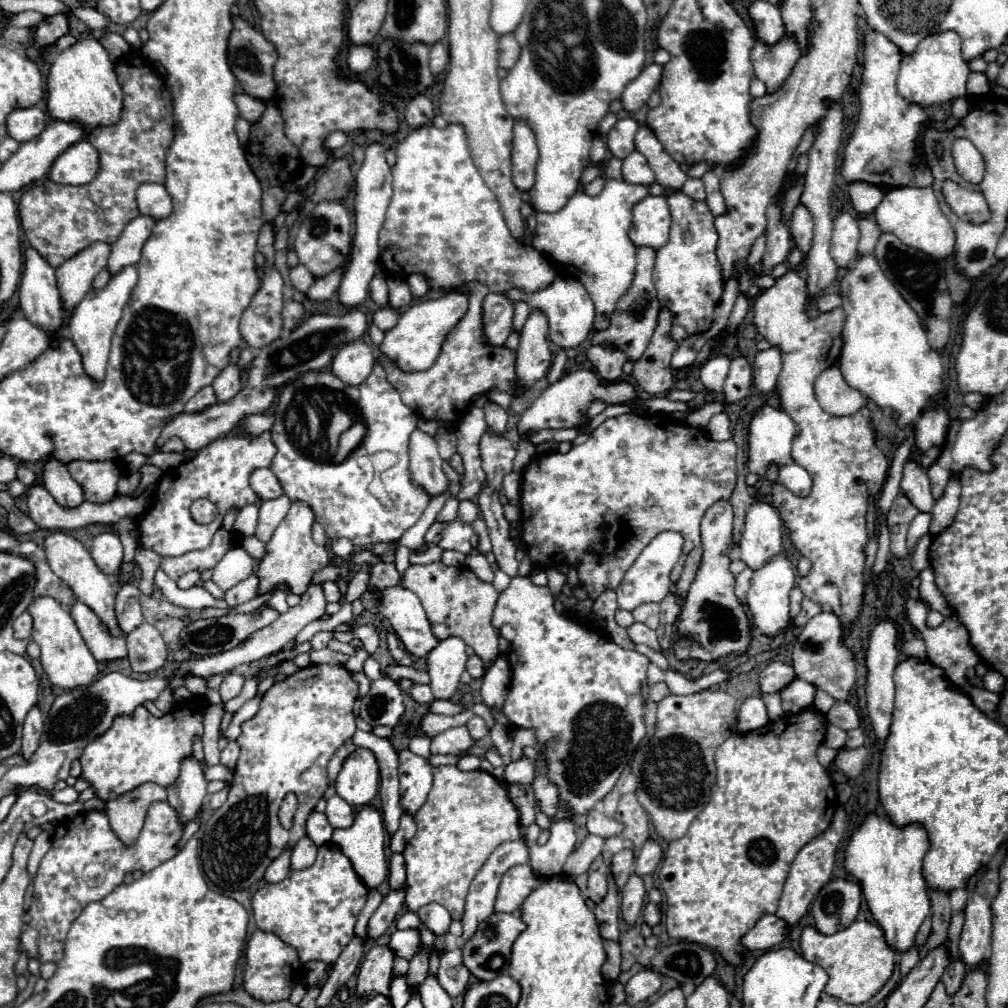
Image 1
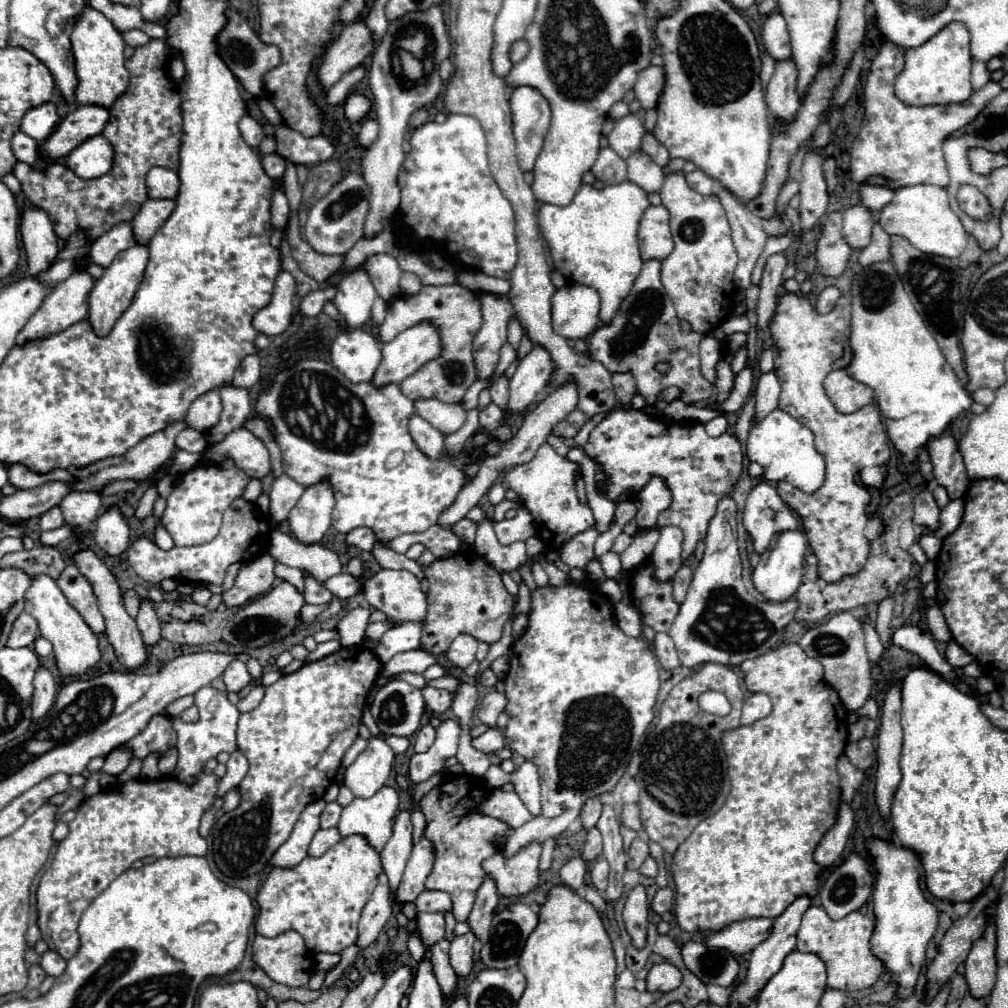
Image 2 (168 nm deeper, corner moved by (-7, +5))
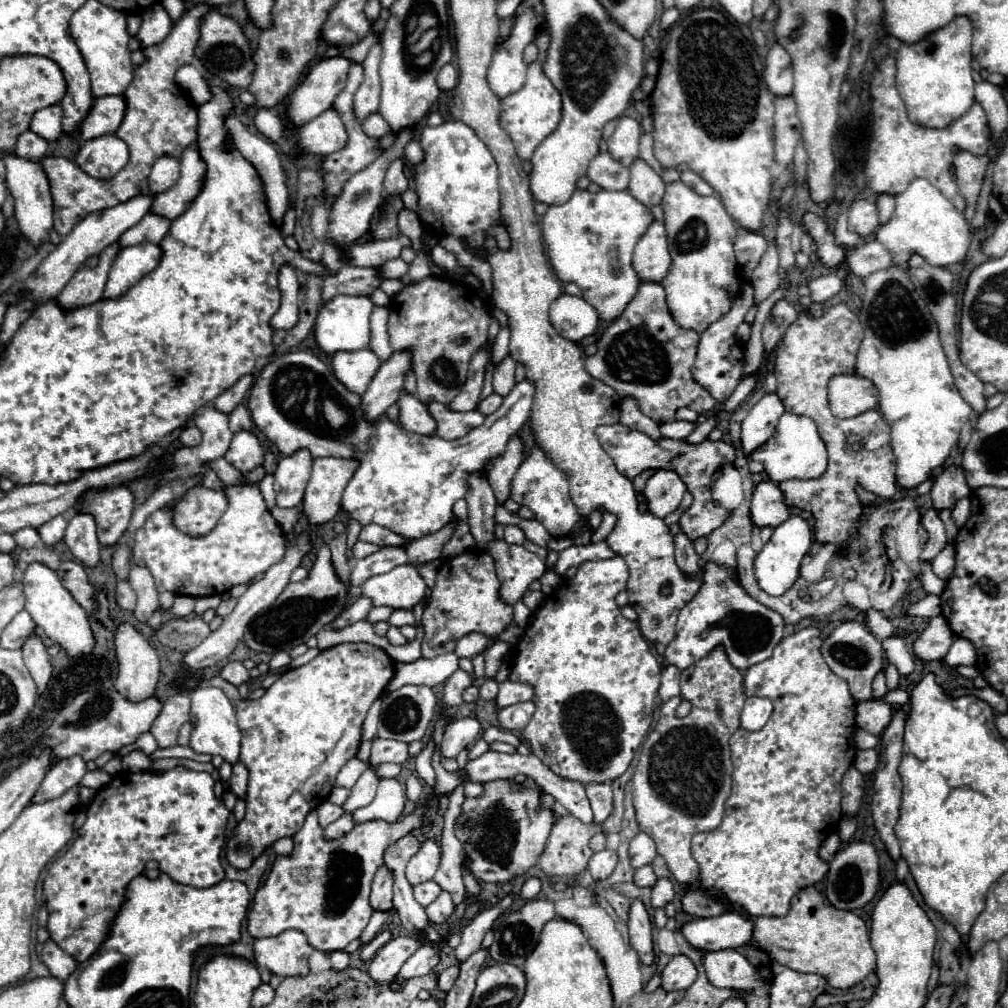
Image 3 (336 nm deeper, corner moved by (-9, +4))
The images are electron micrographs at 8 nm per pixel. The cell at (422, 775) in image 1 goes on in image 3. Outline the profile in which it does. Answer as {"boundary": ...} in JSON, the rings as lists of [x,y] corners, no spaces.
{"boundary":[[[475,716],[453,720],[443,734],[443,742],[441,742],[443,754],[441,756],[455,758],[463,748],[467,748],[471,742],[475,742],[479,732],[481,732],[481,724]]]}

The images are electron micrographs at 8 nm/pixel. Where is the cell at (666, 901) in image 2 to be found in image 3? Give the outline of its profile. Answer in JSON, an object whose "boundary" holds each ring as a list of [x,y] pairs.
{"boundary":[[[659,878],[653,886],[653,896],[651,896],[651,904],[653,908],[663,908],[665,904],[669,904],[675,896],[675,890],[673,890],[673,884],[669,878]]]}

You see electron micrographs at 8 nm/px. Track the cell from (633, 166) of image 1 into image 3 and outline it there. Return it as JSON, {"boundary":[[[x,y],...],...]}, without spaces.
{"boundary":[[[637,158],[631,164],[629,192],[641,204],[645,204],[647,208],[653,208],[653,206],[661,204],[661,198],[663,198],[663,192],[665,192],[665,182],[661,180],[661,176],[649,164],[645,164],[643,160]]]}

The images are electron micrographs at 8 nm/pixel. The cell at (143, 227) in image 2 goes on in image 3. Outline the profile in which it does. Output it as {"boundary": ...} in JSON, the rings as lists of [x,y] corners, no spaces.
{"boundary":[[[197,144],[185,148],[179,162],[181,162],[181,178],[175,182],[171,190],[157,194],[151,208],[151,212],[167,216],[169,220],[175,220],[191,206],[195,196],[201,192],[207,174],[207,164],[199,154]]]}

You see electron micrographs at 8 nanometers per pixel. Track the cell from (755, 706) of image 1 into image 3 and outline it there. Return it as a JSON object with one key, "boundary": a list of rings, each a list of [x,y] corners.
{"boundary":[[[747,698],[741,712],[741,726],[751,732],[761,730],[767,724],[771,712],[773,712],[773,704],[769,698]]]}

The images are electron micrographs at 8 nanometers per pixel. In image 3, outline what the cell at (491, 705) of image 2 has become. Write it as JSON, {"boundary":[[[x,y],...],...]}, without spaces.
{"boundary":[[[505,680],[505,682],[499,684],[499,694],[497,694],[495,704],[497,704],[499,708],[513,706],[513,704],[519,704],[519,702],[527,702],[527,700],[531,700],[533,694],[535,694],[535,692],[533,692],[531,684]]]}

